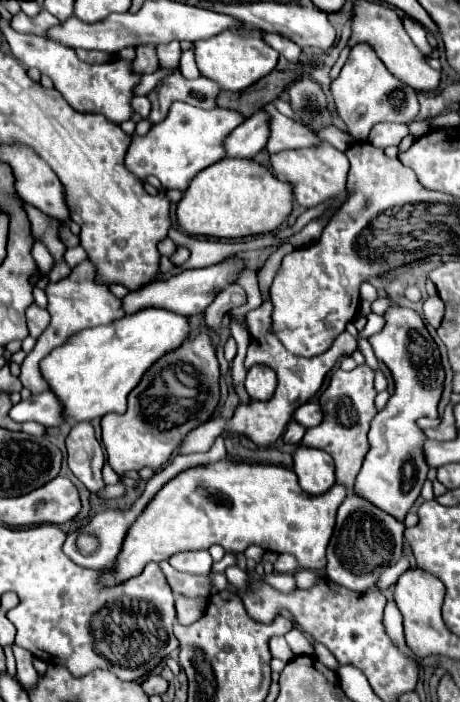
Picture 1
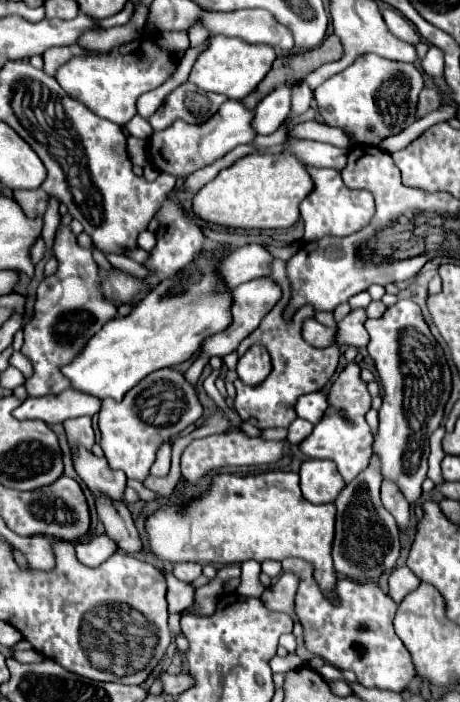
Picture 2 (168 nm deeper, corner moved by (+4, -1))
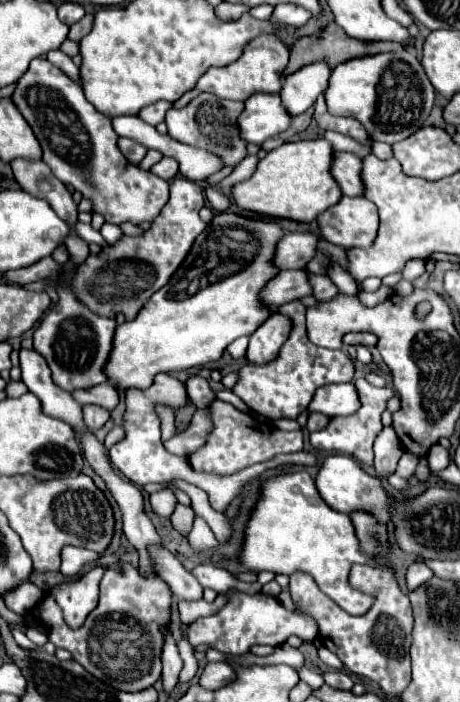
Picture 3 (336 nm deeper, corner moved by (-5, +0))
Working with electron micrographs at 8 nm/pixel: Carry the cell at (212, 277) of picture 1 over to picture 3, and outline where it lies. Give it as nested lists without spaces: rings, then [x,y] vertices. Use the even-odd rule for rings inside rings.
[[[284,234],[276,248],[272,264],[278,270],[294,270],[304,268],[316,252],[316,236],[312,234]]]

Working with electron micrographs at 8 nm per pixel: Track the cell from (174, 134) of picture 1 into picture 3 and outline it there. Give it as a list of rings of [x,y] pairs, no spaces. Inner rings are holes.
[[[254,94],[244,102],[244,110],[238,116],[238,128],[240,128],[240,136],[242,140],[246,140],[246,144],[264,144],[268,138],[278,136],[280,132],[284,132],[290,126],[290,116],[286,110],[282,110],[282,100],[278,94]]]

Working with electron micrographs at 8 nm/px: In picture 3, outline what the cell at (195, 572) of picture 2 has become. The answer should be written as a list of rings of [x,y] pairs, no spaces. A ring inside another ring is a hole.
[[[200,564],[192,570],[192,574],[196,576],[196,580],[204,586],[204,588],[212,588],[216,592],[226,592],[226,590],[242,590],[242,592],[248,592],[248,594],[256,594],[262,590],[262,586],[258,582],[240,582],[236,580],[230,572],[218,568],[218,566],[210,566],[210,564]]]

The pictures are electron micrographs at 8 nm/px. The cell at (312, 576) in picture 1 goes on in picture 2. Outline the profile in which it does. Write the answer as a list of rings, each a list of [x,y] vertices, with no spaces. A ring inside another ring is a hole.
[[[281,573],[277,581],[265,593],[261,595],[261,601],[271,609],[271,611],[281,611],[287,613],[295,623],[299,621],[295,615],[295,591],[297,591],[297,577],[291,573]]]

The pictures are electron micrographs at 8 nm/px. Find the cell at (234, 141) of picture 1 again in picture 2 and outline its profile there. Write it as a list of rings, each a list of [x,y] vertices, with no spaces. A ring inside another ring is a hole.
[[[293,83],[279,85],[273,93],[269,93],[255,109],[253,127],[259,135],[271,135],[275,133],[281,123],[291,113],[291,87]]]

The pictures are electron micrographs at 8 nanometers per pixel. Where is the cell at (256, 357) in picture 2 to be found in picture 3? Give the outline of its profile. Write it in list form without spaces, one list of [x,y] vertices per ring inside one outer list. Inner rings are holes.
[[[278,312],[270,314],[268,320],[254,334],[250,334],[246,360],[250,364],[270,364],[270,360],[278,356],[282,344],[286,342],[290,328],[292,326],[286,316],[280,316]]]

